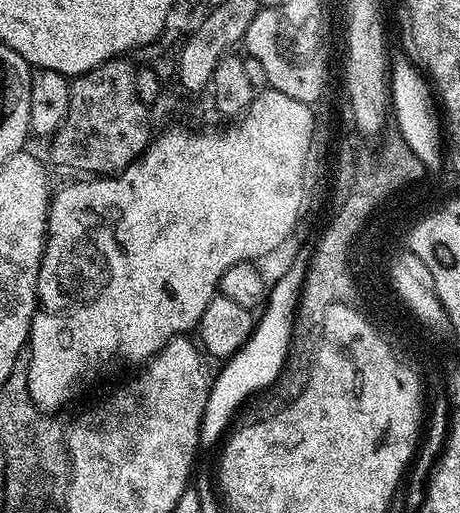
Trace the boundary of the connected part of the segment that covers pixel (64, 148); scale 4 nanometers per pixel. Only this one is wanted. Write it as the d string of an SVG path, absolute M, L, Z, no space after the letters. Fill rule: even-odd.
M125 57L109 59L103 65L99 65L98 67L96 67L95 69L91 69L87 73L83 73L82 75L76 76L76 78L74 78L72 80L72 82L70 82L70 85L69 85L69 108L67 109L67 117L63 121L63 125L59 125L59 129L54 133L54 135L51 136L49 159L52 160L52 162L54 162L54 161L57 162L58 165L61 167L70 167L70 169L73 171L85 171L85 172L81 172L81 173L88 173L90 176L93 176L93 177L108 177L111 175L116 175L117 172L119 172L119 171L125 170L126 167L129 167L130 165L132 165L132 163L135 163L137 161L137 159L140 157L140 155L143 155L145 153L145 148L148 147L151 142L151 134L149 135L149 133L151 133L151 126L149 124L149 108L148 108L147 104L145 104L140 99L139 92L136 89L135 79L136 79L136 73L137 73L138 68L134 65L132 66L131 64L129 64L127 60L128 60L128 58L125 58Z

